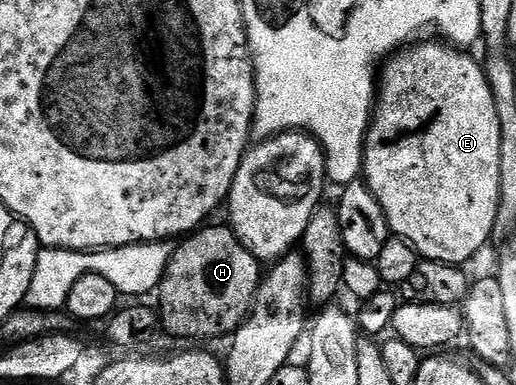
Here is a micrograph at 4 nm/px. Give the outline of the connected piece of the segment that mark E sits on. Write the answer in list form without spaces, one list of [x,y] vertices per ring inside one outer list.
[[[436,40],[437,42],[421,42],[416,44],[406,45],[404,48],[398,49],[396,53],[392,55],[380,67],[379,70],[379,85],[377,87],[377,96],[375,99],[375,105],[373,107],[373,117],[369,120],[369,130],[365,134],[365,157],[363,159],[363,181],[369,190],[375,196],[375,200],[379,200],[379,204],[383,208],[383,212],[387,216],[387,224],[390,231],[398,238],[404,238],[406,242],[410,242],[412,246],[417,249],[418,255],[422,259],[431,262],[446,262],[452,266],[458,264],[465,264],[468,258],[473,258],[485,245],[489,242],[489,237],[492,239],[495,234],[495,227],[497,225],[497,209],[499,208],[499,115],[495,113],[495,96],[491,96],[491,88],[487,84],[487,76],[485,75],[484,65],[480,61],[477,62],[469,55],[464,49],[458,48],[452,44],[446,44],[444,41]]]

